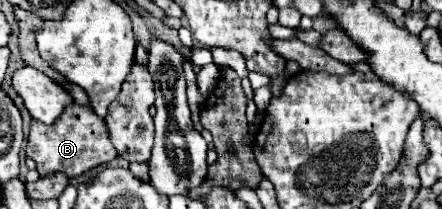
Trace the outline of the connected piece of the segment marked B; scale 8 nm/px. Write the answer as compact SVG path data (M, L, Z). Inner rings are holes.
M72 102L54 124L46 126L38 120L32 120L26 156L36 162L36 170L40 172L40 176L62 172L68 178L76 178L100 164L114 160L118 154L110 142L106 122L90 106L80 106Z

